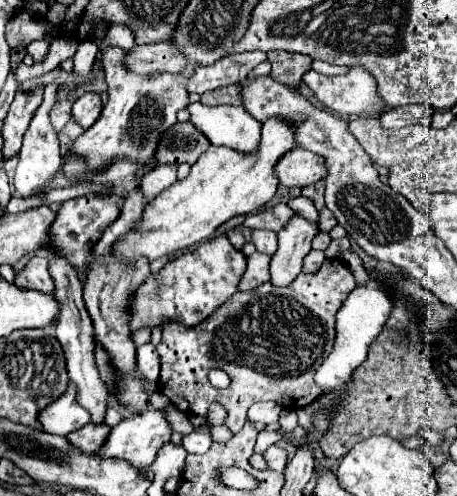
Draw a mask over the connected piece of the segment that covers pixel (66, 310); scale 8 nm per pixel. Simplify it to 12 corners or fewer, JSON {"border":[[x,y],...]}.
{"border":[[64,256],[48,262],[62,304],[62,344],[78,404],[102,424],[108,388],[94,358],[92,320],[78,272]]}

